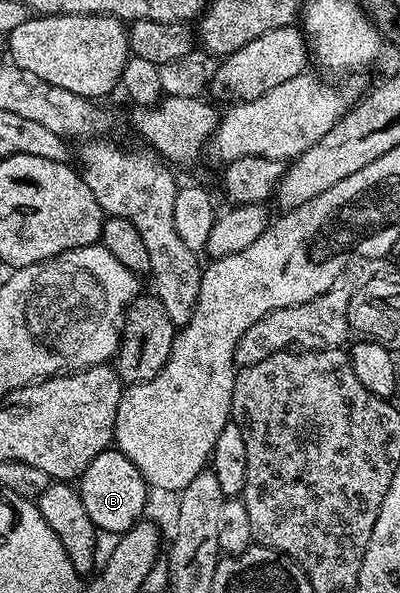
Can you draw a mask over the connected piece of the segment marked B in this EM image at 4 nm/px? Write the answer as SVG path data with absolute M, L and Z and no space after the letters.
M117 449L102 451L87 466L77 480L77 490L81 501L85 505L85 513L89 513L89 521L93 521L93 525L100 532L108 531L112 537L122 535L124 531L129 530L130 527L134 527L136 523L144 518L148 488L149 484L143 479L142 473Z

